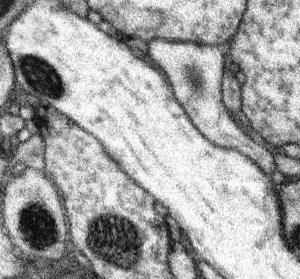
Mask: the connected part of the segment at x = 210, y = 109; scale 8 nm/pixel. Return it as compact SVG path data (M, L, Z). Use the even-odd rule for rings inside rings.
M151 40L147 43L147 55L157 66L158 70L165 72L169 77L169 86L176 95L177 103L184 109L189 120L213 146L219 148L232 148L239 154L245 155L251 162L255 162L266 176L275 172L275 160L271 153L255 143L237 120L233 119L221 100L221 78L224 71L224 49L222 46L205 46L197 42L173 42L167 40Z

